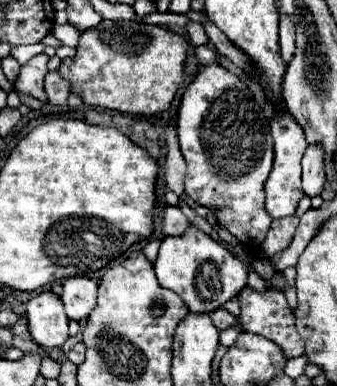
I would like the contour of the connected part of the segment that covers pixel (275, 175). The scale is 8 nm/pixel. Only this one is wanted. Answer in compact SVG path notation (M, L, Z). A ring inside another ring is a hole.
M275 107L275 113L271 117L271 135L275 141L275 163L273 171L265 183L265 209L273 219L283 219L289 215L295 215L297 205L303 197L301 189L301 157L307 149L307 141L303 139L303 129L295 121L295 117L285 107Z

